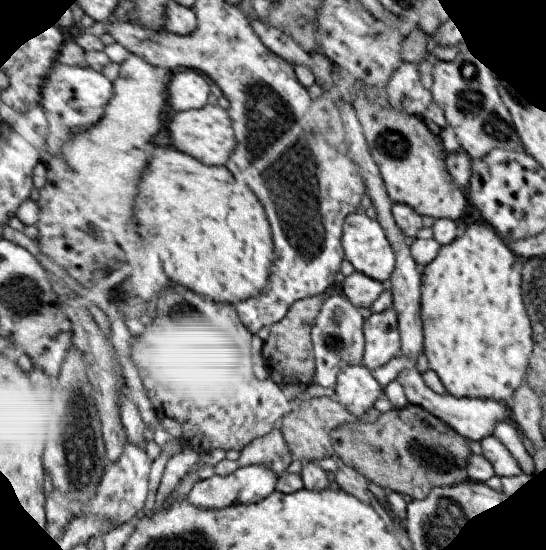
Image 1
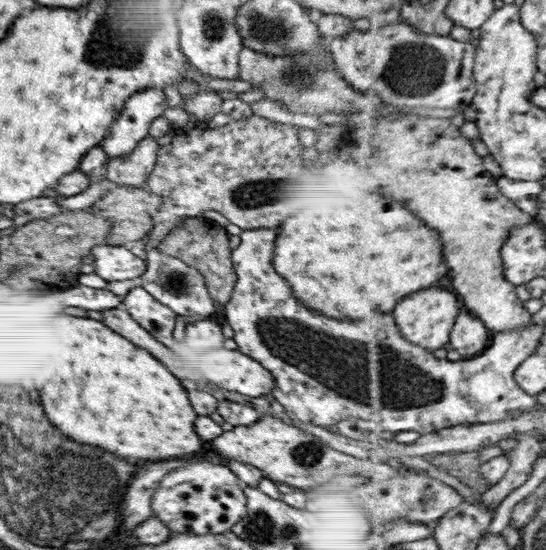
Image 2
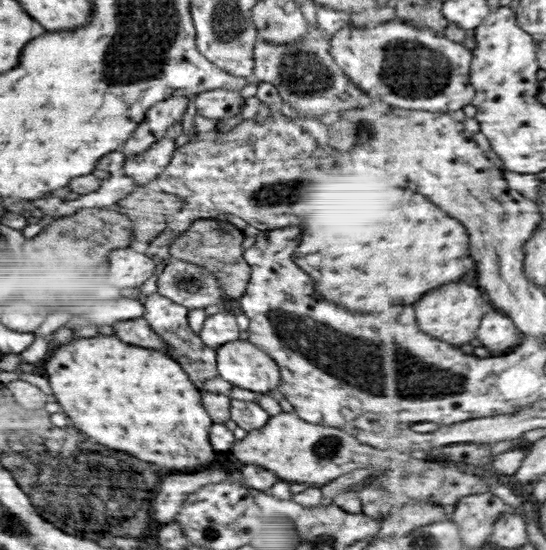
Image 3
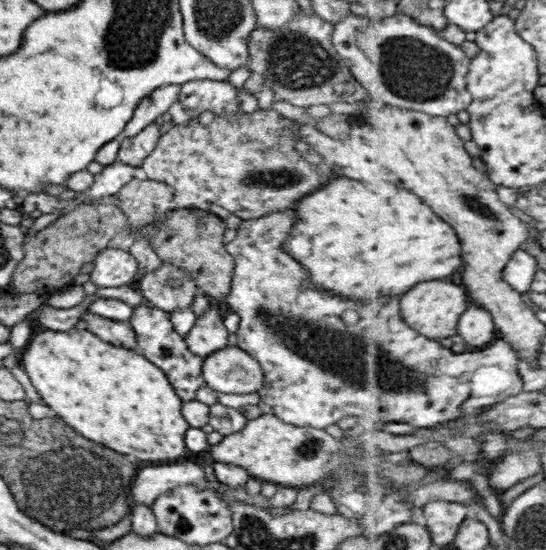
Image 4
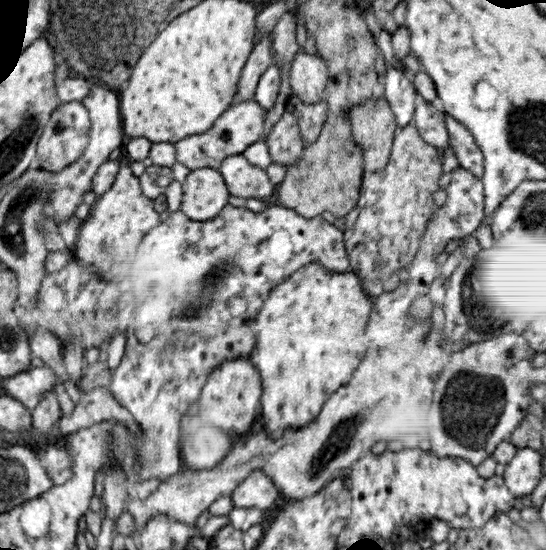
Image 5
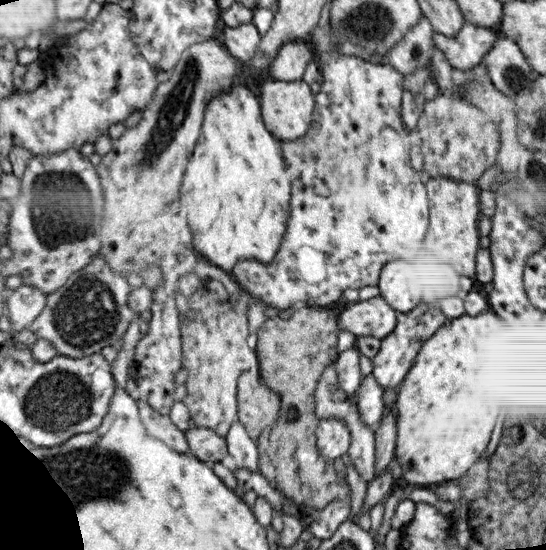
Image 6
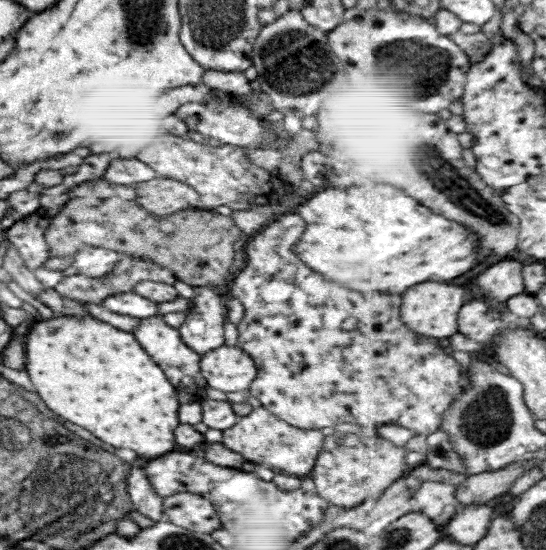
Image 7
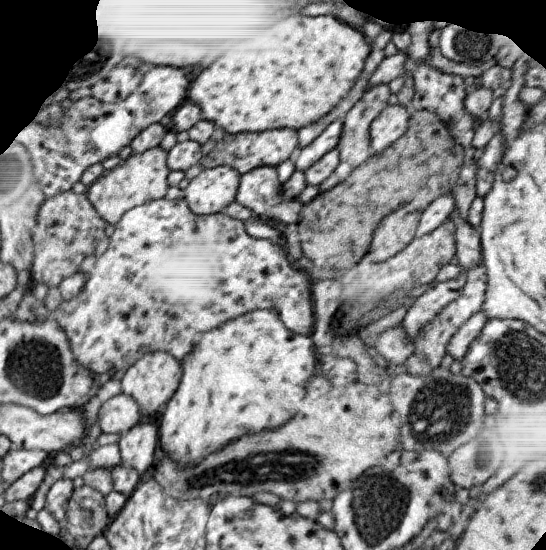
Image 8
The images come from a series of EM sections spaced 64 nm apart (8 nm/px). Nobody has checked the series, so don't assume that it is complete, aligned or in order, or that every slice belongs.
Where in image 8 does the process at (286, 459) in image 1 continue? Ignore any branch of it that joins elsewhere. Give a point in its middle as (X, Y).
(466, 236)

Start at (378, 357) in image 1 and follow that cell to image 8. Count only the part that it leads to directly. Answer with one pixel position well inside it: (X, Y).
(244, 152)

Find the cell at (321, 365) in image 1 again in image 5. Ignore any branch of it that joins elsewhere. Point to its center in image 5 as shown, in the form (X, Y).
(284, 144)

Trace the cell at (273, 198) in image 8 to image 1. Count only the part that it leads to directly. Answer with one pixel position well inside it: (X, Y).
(362, 290)

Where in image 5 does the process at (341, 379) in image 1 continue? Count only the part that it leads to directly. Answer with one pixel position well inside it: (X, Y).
(308, 79)

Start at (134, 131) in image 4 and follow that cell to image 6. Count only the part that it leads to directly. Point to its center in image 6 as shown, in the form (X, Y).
(157, 424)

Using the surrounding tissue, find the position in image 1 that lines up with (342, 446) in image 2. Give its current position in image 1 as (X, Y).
(353, 122)

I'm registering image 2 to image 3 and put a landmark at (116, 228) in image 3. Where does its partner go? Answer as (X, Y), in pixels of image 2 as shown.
(100, 227)

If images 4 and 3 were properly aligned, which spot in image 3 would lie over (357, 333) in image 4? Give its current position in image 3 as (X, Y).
(371, 342)

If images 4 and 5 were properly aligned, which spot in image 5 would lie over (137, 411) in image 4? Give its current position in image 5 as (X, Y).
(167, 99)

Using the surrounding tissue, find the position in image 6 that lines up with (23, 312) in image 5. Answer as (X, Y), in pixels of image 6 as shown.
(510, 112)

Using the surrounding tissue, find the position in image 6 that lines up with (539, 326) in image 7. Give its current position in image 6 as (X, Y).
(277, 0)

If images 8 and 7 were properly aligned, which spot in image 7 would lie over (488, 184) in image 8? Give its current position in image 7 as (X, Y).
(79, 146)

